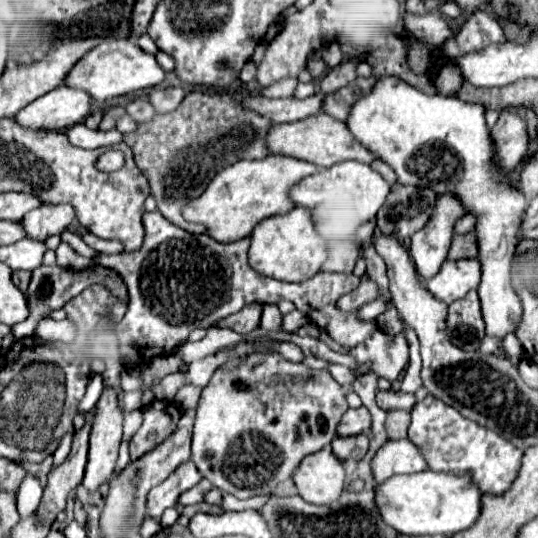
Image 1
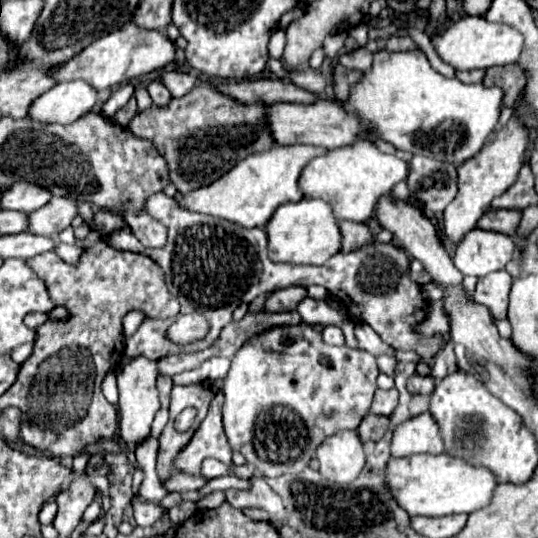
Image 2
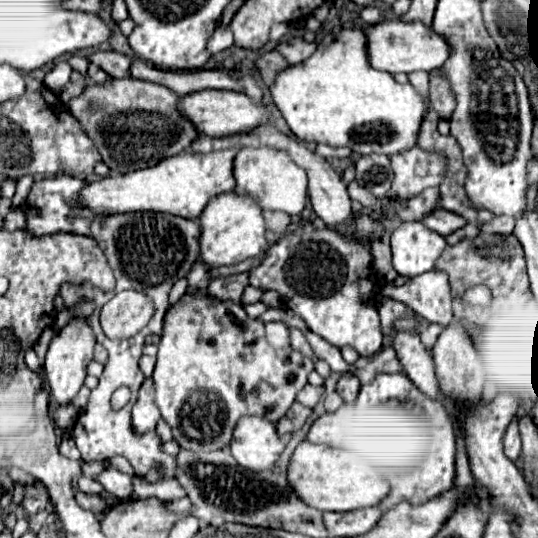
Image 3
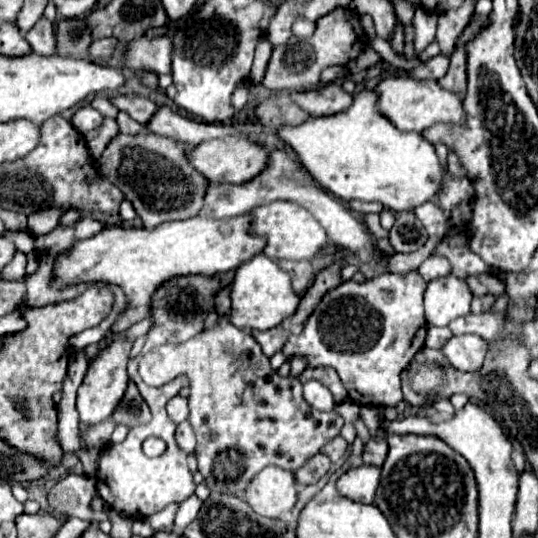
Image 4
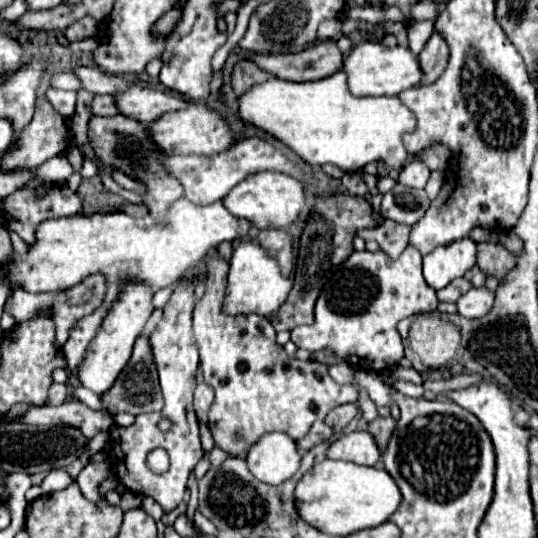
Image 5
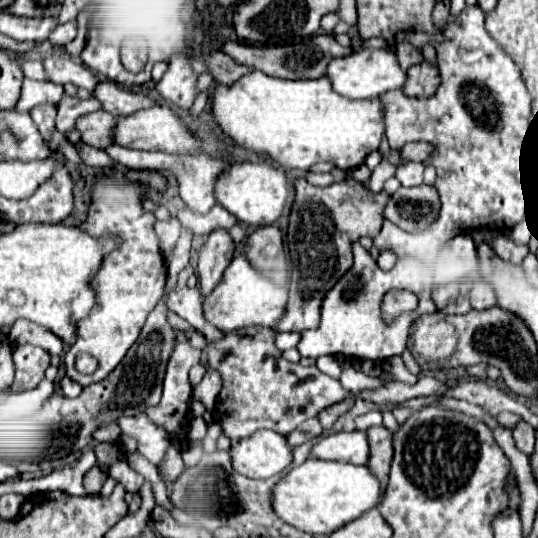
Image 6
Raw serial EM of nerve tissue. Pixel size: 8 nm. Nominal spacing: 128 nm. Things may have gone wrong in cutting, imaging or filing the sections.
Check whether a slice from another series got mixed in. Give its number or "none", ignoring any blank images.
none

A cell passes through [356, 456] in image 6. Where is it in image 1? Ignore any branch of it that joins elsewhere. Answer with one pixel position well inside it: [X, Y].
[398, 457]

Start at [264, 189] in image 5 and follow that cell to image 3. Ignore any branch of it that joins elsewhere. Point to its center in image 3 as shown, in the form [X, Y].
[270, 174]

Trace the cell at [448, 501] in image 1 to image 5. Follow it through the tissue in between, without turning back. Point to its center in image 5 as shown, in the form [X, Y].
[338, 496]

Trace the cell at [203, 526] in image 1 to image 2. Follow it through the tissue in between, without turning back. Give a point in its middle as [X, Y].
[261, 497]

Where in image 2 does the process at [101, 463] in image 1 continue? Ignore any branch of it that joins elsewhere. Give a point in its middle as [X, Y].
[138, 397]

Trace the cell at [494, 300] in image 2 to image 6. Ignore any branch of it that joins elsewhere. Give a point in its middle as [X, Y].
[482, 297]

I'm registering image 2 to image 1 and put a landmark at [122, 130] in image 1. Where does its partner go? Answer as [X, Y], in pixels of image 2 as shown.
[148, 116]

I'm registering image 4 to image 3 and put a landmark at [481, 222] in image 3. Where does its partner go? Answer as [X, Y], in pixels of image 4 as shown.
[515, 282]

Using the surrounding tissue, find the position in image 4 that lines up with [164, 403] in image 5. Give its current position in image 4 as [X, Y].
[155, 424]

